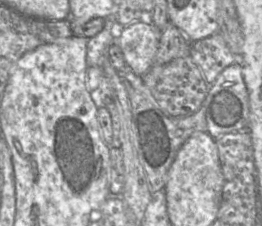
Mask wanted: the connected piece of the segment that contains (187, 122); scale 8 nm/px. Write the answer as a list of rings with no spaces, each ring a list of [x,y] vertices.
[[[128,66],[118,72],[125,86],[132,110],[133,125],[137,139],[137,149],[150,190],[152,193],[164,191],[169,170],[184,142],[194,133],[207,133],[205,110],[200,109],[187,117],[173,117],[161,110],[141,76]]]

